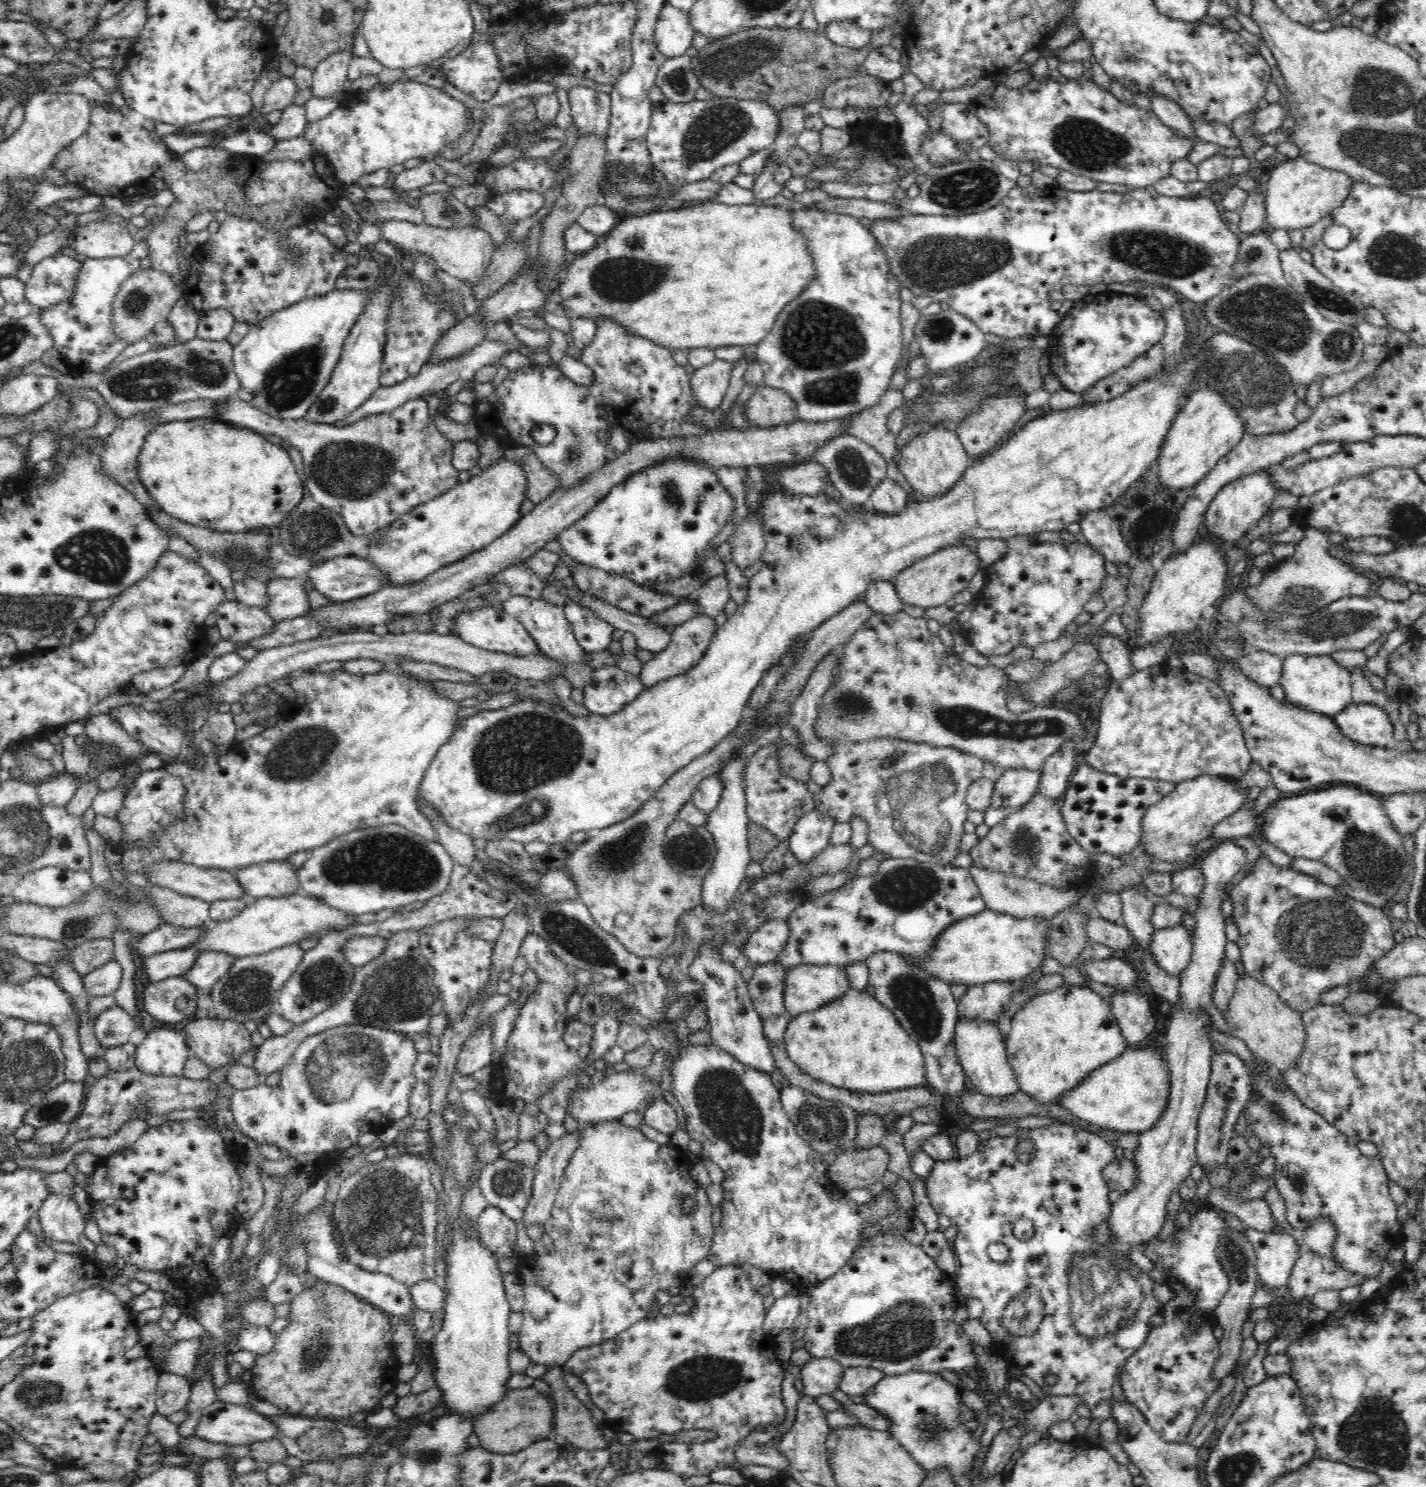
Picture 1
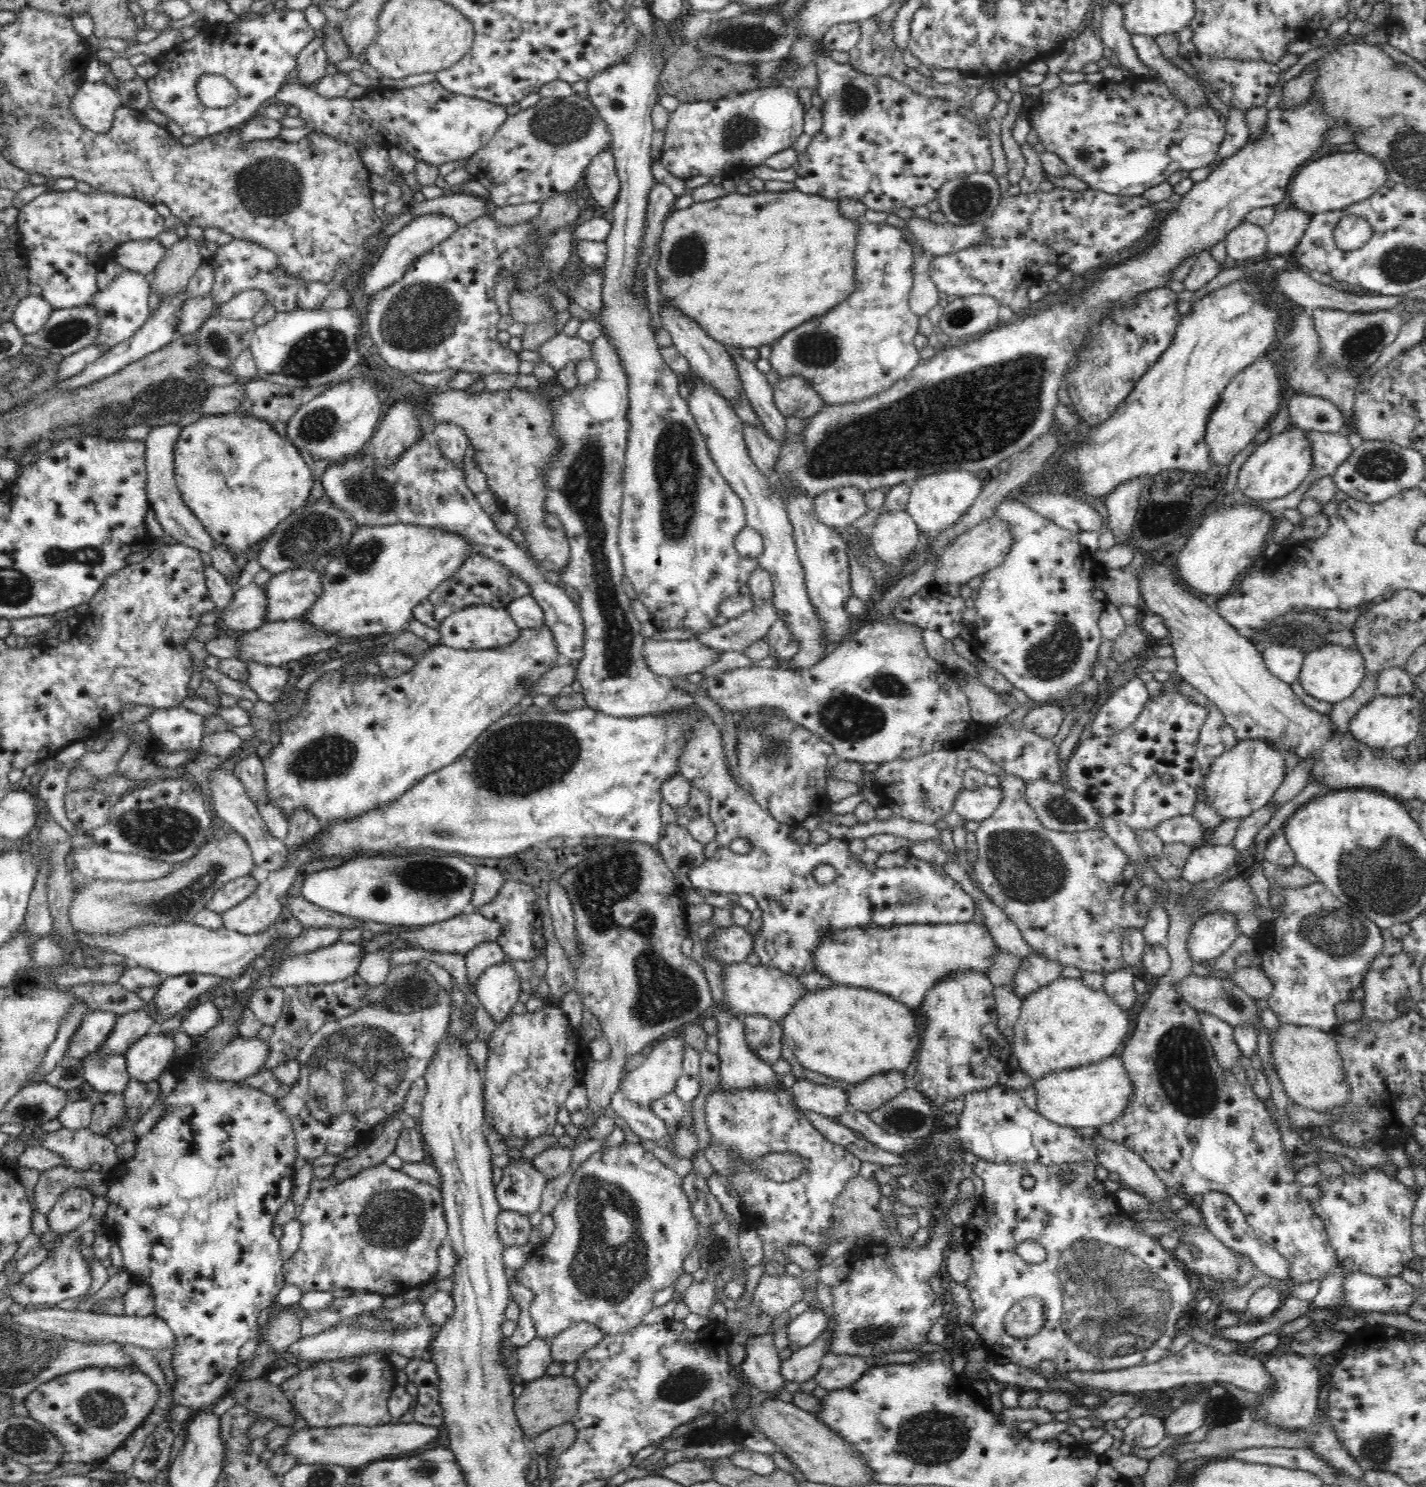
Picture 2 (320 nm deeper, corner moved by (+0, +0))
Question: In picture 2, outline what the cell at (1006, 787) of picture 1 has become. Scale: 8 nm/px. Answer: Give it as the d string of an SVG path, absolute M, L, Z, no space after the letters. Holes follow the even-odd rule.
M982 785L974 790L963 789L956 800L953 810L966 821L982 822L990 818L990 815L997 810L1003 798L1002 788Z

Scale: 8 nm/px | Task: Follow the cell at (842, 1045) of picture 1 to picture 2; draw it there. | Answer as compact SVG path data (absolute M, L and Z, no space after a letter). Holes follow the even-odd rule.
M833 984L830 988L808 991L783 1019L786 1043L804 1069L855 1085L874 1075L906 1070L919 1052L921 1036L916 1029L914 1010L887 994L861 987Z

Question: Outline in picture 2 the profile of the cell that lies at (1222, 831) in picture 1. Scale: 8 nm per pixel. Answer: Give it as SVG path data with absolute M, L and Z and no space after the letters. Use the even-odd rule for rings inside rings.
M1192 814L1165 820L1158 824L1155 831L1165 843L1182 842L1194 848L1204 845L1210 833Z

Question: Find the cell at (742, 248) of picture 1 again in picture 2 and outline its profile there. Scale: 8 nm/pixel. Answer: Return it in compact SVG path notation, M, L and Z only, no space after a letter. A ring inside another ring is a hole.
M798 189L788 191L763 191L741 194L737 191L727 193L726 196L714 200L695 202L685 209L675 209L664 221L664 228L659 244L659 262L657 264L658 288L661 296L660 305L669 303L684 312L691 320L696 320L710 337L720 344L729 347L760 348L771 345L778 338L782 338L792 328L804 324L806 320L812 320L816 316L826 314L830 308L838 306L850 298L854 292L856 283L856 259L854 259L854 248L858 244L858 226L861 220L848 219L840 212L840 201L838 199L827 199L820 195L808 194Z

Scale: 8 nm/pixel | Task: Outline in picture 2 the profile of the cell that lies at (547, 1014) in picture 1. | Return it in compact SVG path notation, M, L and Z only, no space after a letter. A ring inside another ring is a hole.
M548 1004L538 1012L512 1014L497 1026L488 1044L483 1099L486 1122L496 1129L503 1140L508 1136L515 1136L528 1142L543 1135L553 1135L553 1129L559 1123L557 1114L565 1106L574 1084L580 1080L576 1068L579 1039L578 1030L570 1024L562 1008Z

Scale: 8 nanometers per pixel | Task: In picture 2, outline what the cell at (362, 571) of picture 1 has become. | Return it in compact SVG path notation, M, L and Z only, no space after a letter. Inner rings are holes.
M302 568L291 569L277 573L263 588L266 599L268 599L267 622L294 620L301 618L314 603L318 602L320 594L322 594L321 574Z

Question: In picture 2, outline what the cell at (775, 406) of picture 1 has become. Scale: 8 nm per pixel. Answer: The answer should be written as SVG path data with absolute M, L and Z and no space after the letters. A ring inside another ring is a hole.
M800 375L781 377L772 391L776 407L786 418L809 419L825 405L818 391Z

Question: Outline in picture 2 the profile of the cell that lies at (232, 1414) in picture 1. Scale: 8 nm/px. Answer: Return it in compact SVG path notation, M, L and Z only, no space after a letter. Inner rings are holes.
M412 1421L408 1424L394 1422L374 1427L340 1426L338 1428L312 1428L292 1432L286 1440L288 1453L294 1455L302 1464L338 1464L344 1467L360 1467L376 1460L390 1459L410 1455L432 1444L440 1436L440 1430L435 1426L418 1424Z

